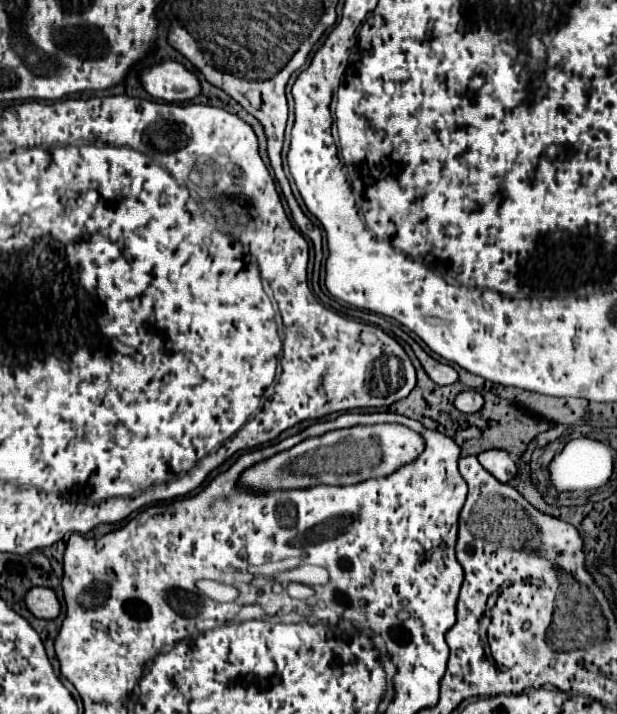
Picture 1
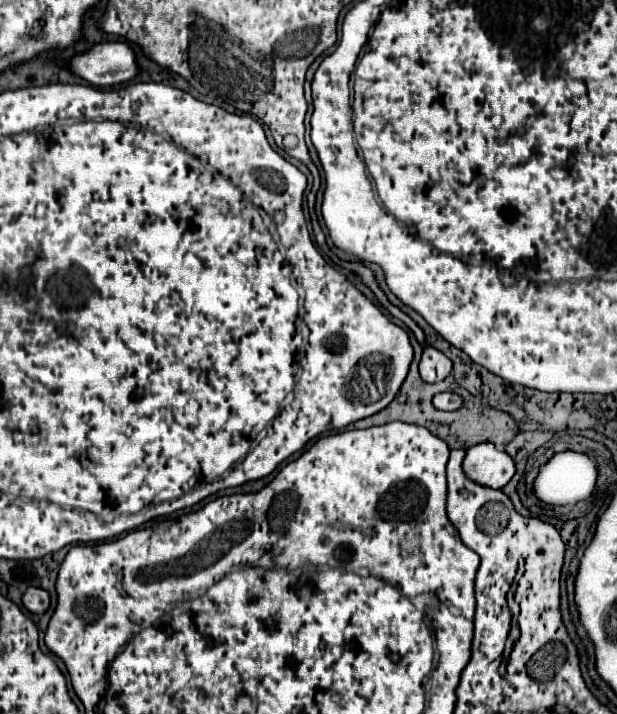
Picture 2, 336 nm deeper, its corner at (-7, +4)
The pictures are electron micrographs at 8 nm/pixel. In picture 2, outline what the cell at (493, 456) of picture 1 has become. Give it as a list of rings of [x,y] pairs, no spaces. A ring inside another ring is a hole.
[[[484,442],[466,450],[464,472],[482,486],[502,488],[510,482],[516,468],[514,460],[506,452],[498,450],[490,442]]]

